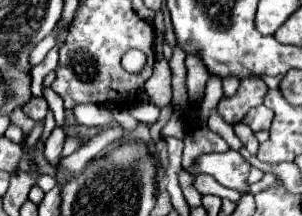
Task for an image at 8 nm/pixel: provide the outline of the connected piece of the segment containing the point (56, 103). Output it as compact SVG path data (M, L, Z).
M50 87L43 88L43 95L54 114L56 125L64 127L65 108L62 98L60 98Z

